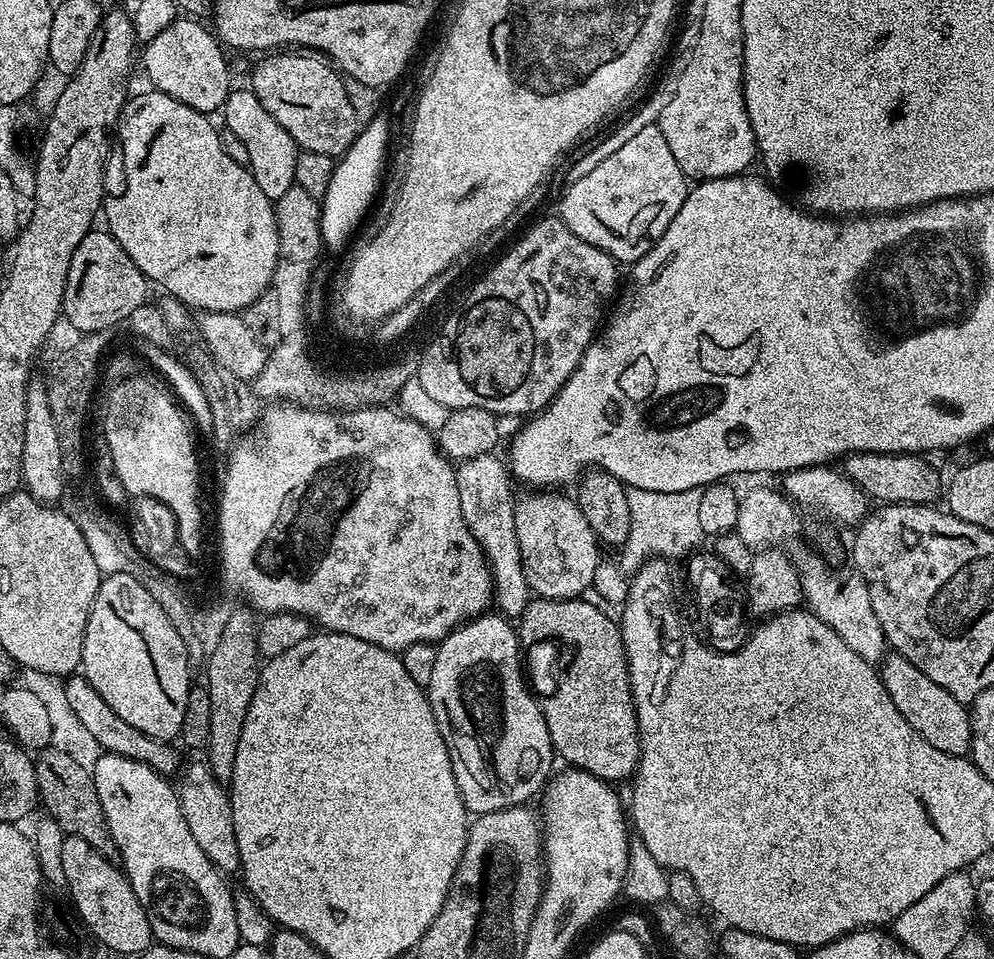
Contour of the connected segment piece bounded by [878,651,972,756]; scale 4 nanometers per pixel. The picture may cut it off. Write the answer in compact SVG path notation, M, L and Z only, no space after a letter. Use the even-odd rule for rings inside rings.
M889 651L878 665L880 681L886 686L886 694L890 694L890 702L898 706L898 714L910 722L934 750L942 750L942 754L968 756L972 751L972 718L969 709L954 694L942 690L938 682L926 678L914 662L910 662L902 654Z

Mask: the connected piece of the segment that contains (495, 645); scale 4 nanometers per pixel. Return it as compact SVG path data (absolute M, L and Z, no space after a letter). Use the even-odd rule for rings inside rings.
M485 614L476 617L474 620L467 620L450 633L444 640L439 641L436 653L438 659L434 662L434 670L430 673L430 682L427 686L428 701L434 710L434 718L438 722L438 730L448 747L448 753L452 759L454 778L458 782L458 790L464 799L464 805L468 807L469 813L479 814L482 812L493 812L494 810L506 810L507 808L519 808L529 803L532 795L539 793L547 785L553 775L552 760L554 761L554 749L550 730L546 726L544 709L541 701L534 695L525 677L525 665L522 663L522 645L515 627L512 628L503 615Z

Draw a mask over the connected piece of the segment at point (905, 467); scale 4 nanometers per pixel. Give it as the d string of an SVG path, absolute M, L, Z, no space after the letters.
M851 452L842 460L842 471L869 501L880 500L881 505L885 504L927 504L931 505L936 499L942 496L942 480L936 473L932 464L927 464L925 457L920 454L897 454L894 452Z

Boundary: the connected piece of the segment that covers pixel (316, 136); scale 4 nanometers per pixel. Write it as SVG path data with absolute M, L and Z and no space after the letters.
M284 50L261 60L264 61L252 72L250 87L258 102L266 106L270 118L294 138L297 148L333 158L343 156L362 127L350 107L350 98L346 98L345 77L320 54Z

